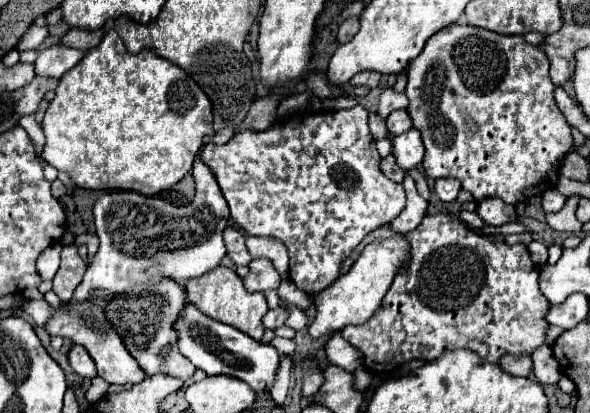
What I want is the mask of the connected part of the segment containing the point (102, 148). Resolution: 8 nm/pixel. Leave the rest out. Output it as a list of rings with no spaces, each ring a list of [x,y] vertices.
[[[108,29],[102,43],[98,47],[90,49],[76,67],[72,67],[68,73],[62,75],[62,79],[60,79],[60,83],[56,87],[56,97],[50,101],[50,107],[46,109],[42,129],[44,129],[44,135],[46,135],[42,159],[48,165],[56,167],[58,171],[68,173],[78,187],[96,189],[96,191],[136,191],[136,193],[142,193],[142,195],[156,195],[160,191],[170,189],[174,183],[178,183],[192,169],[192,163],[194,163],[198,151],[204,145],[204,137],[214,135],[214,129],[212,129],[212,105],[206,99],[204,91],[196,85],[196,81],[190,79],[178,65],[158,57],[154,51],[140,51],[138,55],[132,55],[114,29]]]

